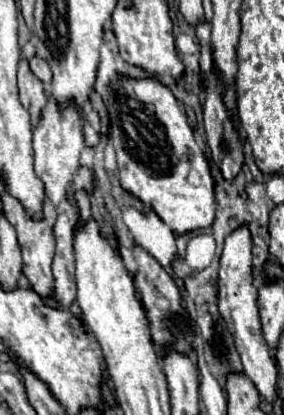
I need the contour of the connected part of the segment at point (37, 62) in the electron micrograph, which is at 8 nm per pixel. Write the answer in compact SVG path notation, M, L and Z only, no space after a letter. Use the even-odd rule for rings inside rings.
M34 56L34 58L30 60L30 68L32 68L32 72L34 72L44 84L52 82L52 70L50 70L50 64L48 64L44 58Z

